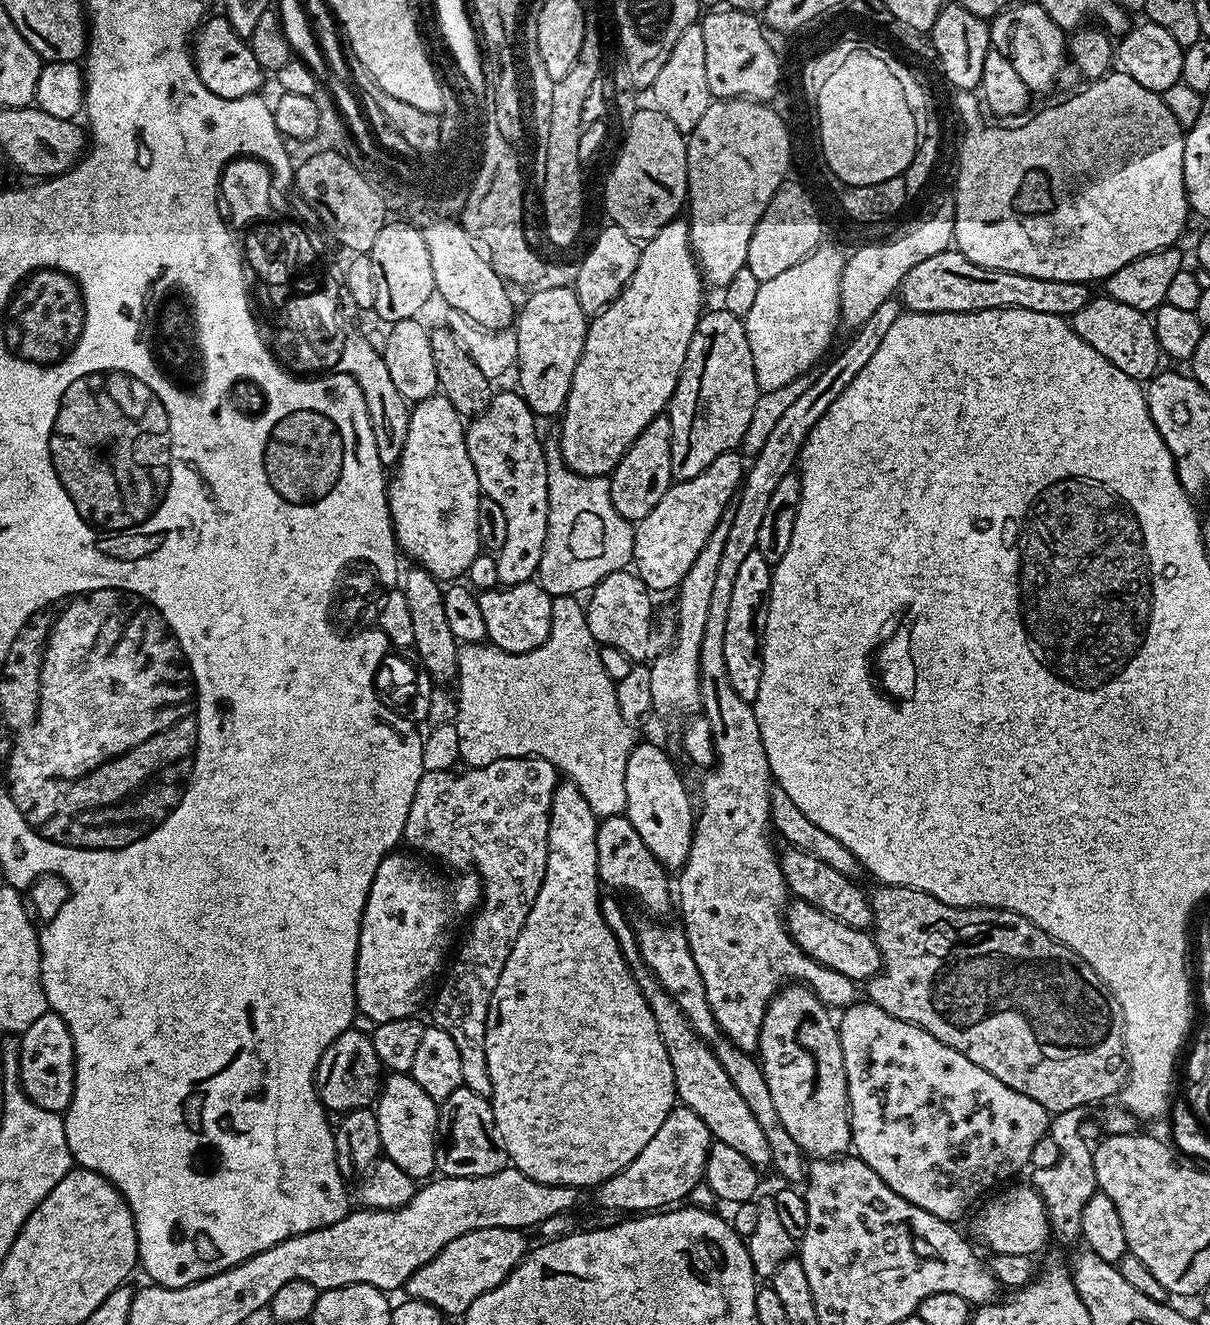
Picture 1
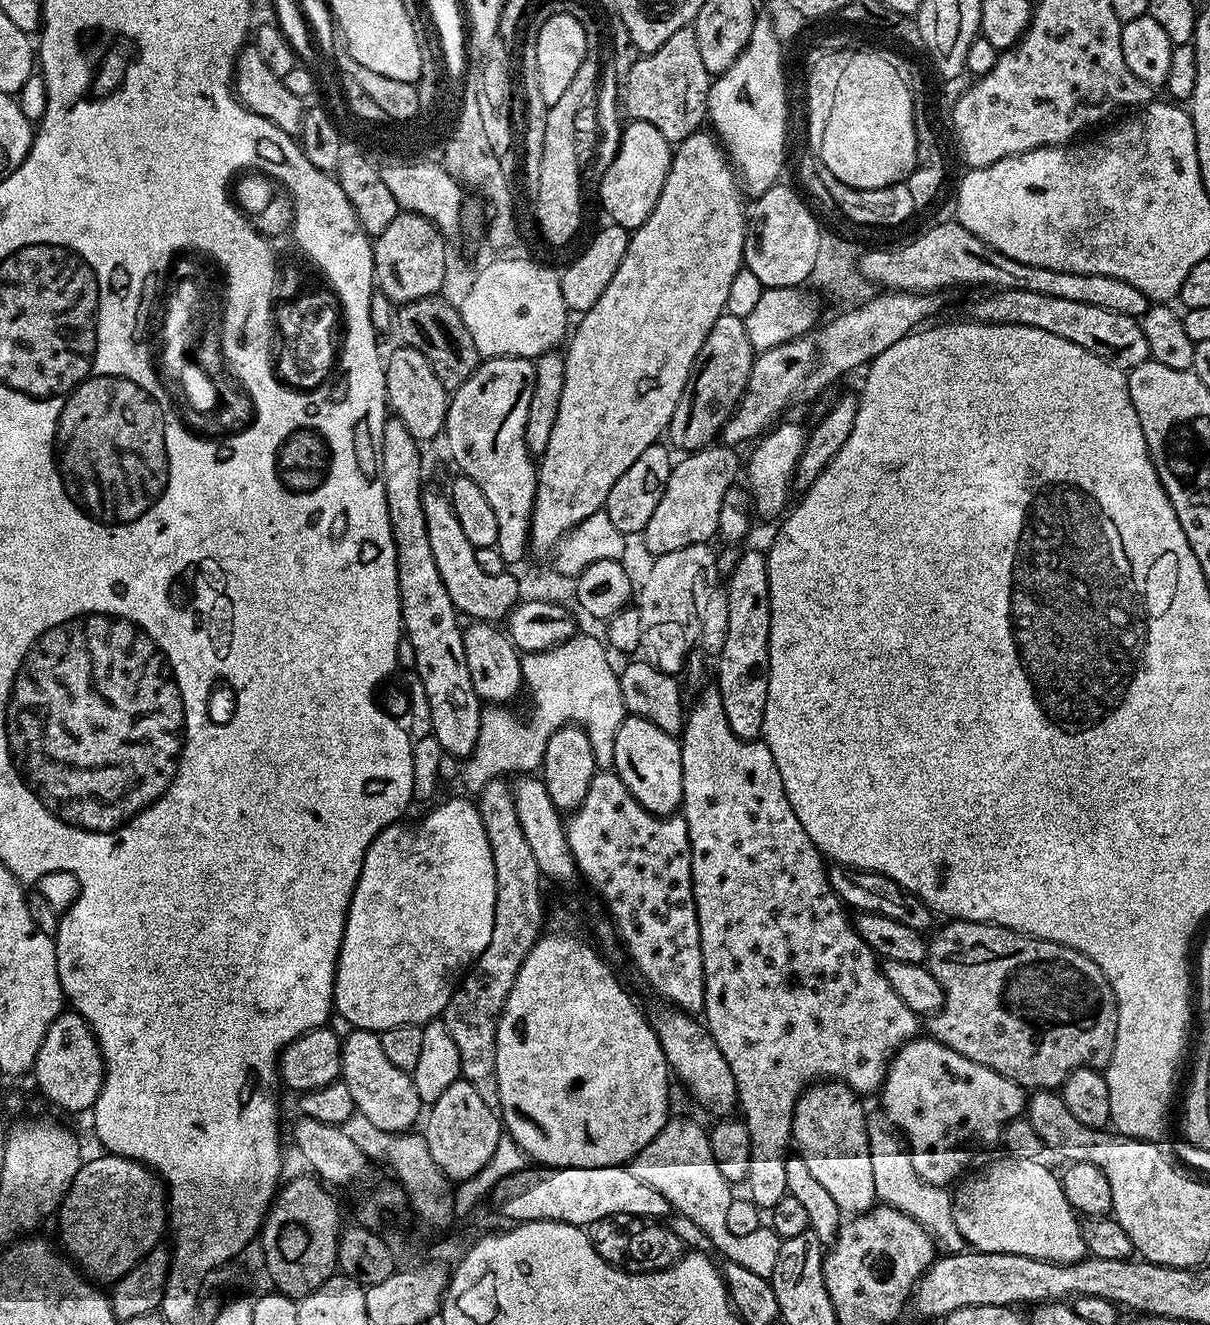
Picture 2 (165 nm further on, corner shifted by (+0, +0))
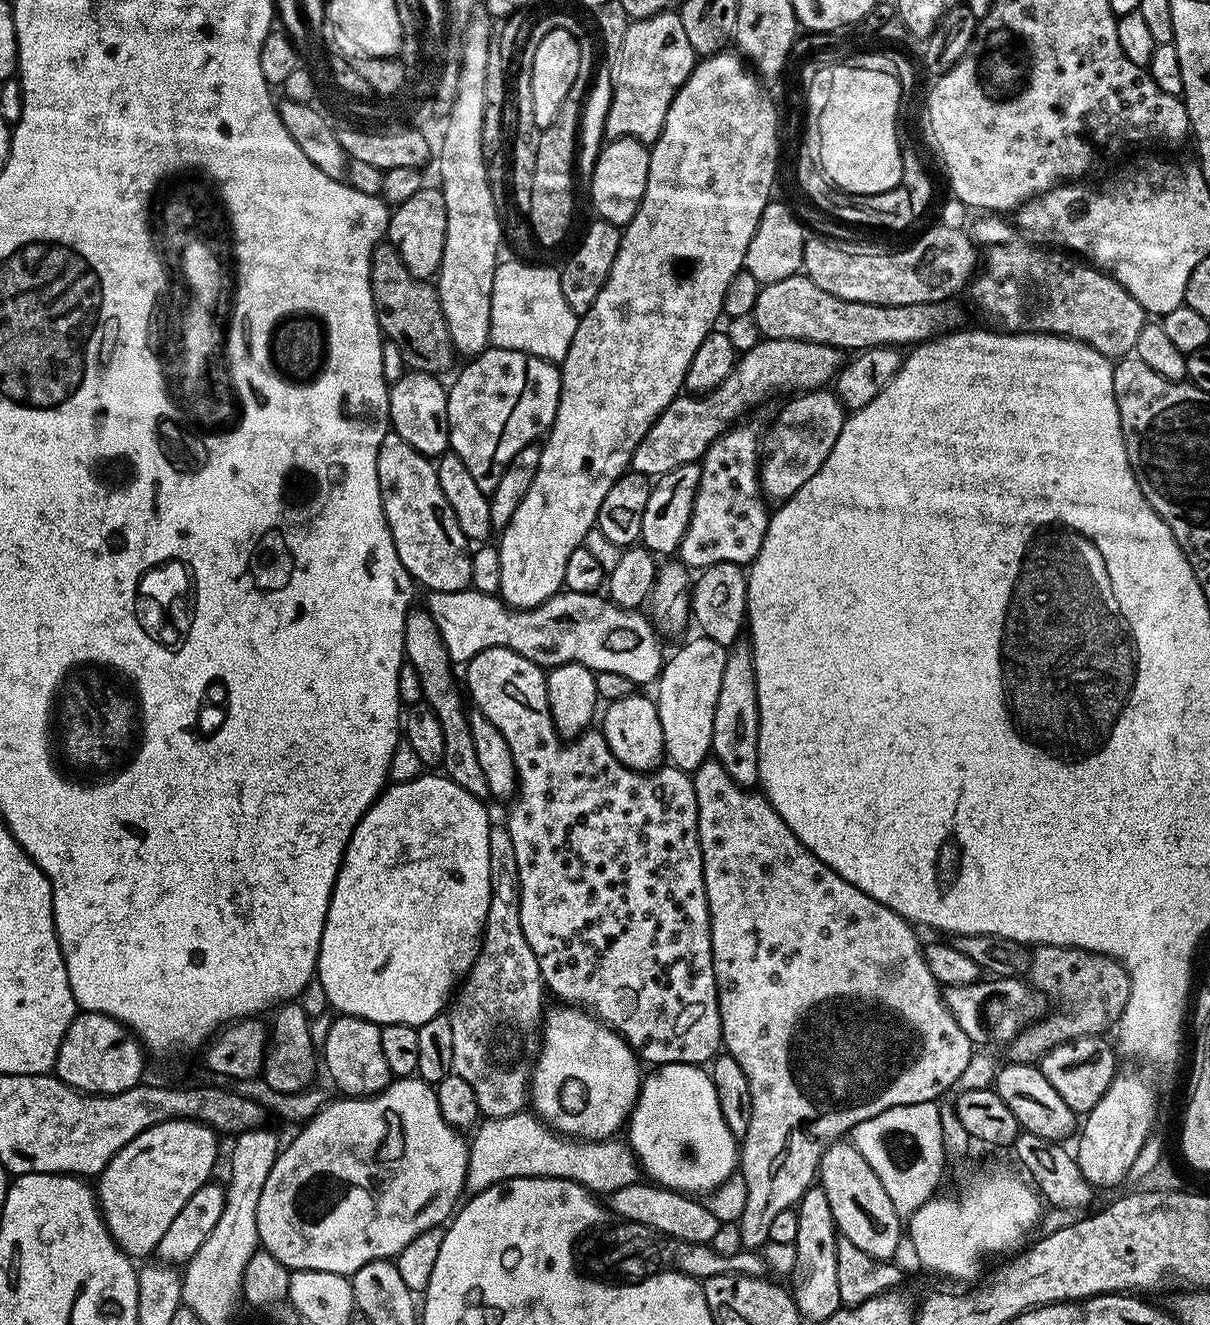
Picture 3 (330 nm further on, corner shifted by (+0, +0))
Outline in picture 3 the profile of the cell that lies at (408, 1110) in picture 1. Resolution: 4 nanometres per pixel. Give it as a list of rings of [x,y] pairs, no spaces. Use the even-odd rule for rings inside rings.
[[[337,1015],[332,1021],[329,1033],[322,1045],[322,1064],[328,1067],[328,1076],[333,1080],[331,1083],[337,1089],[341,1088],[343,1095],[348,1098],[359,1098],[361,1096],[376,1096],[382,1090],[386,1090],[392,1083],[394,1077],[390,1065],[386,1063],[386,1057],[382,1055],[381,1025],[363,1020],[357,1016]]]

